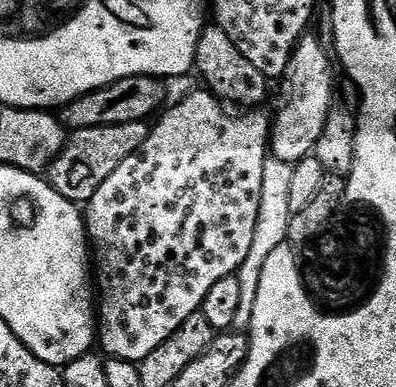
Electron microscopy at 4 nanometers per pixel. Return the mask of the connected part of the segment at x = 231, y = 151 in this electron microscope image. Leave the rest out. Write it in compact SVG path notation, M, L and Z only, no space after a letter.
M202 90L203 92L195 92L192 96L184 98L180 104L175 104L171 109L168 107L166 111L158 117L159 125L156 128L152 127L147 133L147 140L141 146L141 150L137 150L133 154L129 154L129 158L125 158L125 162L121 162L121 166L117 166L117 170L113 170L113 174L109 174L109 178L105 178L105 182L101 182L101 186L97 186L97 194L93 194L93 198L87 201L85 205L85 223L87 226L87 239L90 247L93 249L93 264L99 267L99 288L97 284L97 292L103 295L103 301L100 299L97 304L97 344L98 347L103 347L107 351L106 355L113 360L128 360L134 364L139 361L149 358L149 354L153 354L153 350L157 350L157 346L161 346L161 342L165 342L165 338L169 338L169 334L173 334L173 330L177 330L177 326L181 326L181 322L185 322L185 318L189 318L189 314L200 311L203 306L205 294L209 294L209 289L216 282L221 282L221 278L229 278L238 273L240 266L245 262L245 258L249 258L249 250L253 247L253 233L257 230L257 214L261 208L261 182L263 181L263 167L269 159L269 141L271 139L271 126L273 123L270 115L266 116L263 110L247 110L243 116L230 116L226 112L224 101L210 91Z

